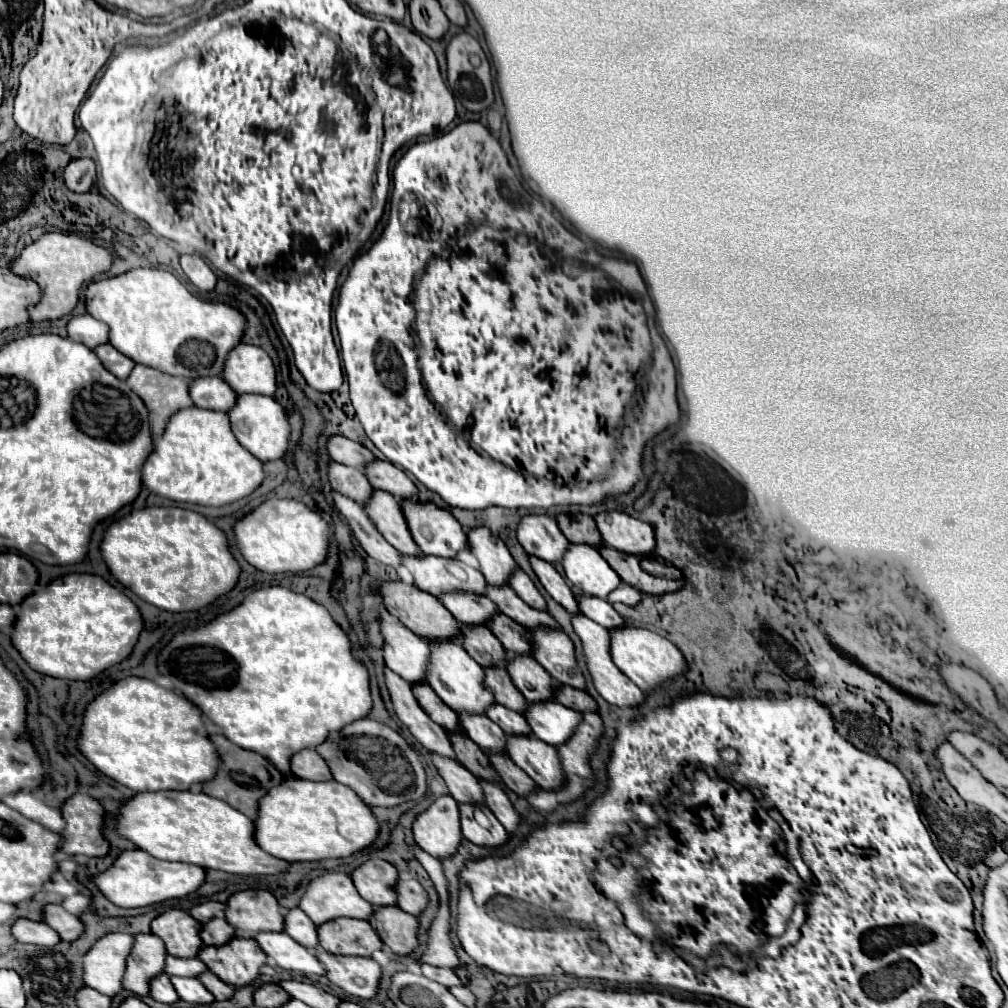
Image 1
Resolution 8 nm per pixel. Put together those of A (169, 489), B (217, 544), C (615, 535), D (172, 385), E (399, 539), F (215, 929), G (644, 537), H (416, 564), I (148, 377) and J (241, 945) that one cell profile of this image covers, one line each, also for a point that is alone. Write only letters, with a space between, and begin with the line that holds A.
A
B
C G
D I
E
F
H
J

